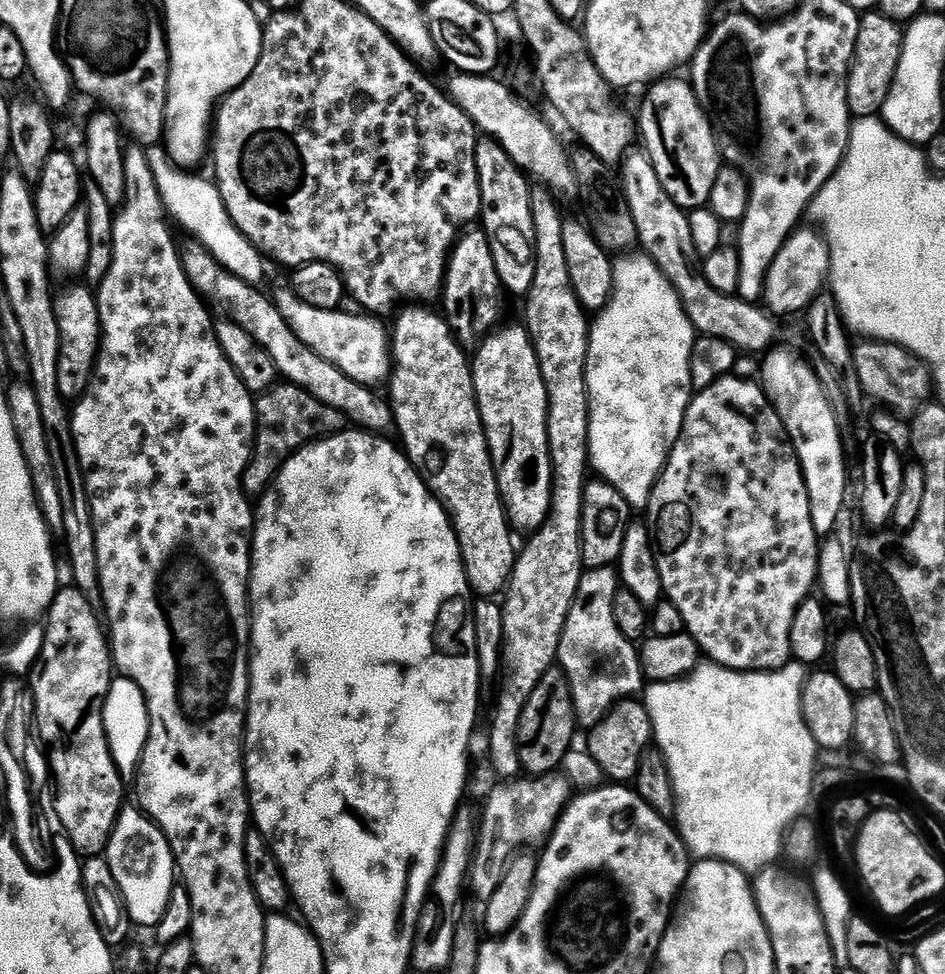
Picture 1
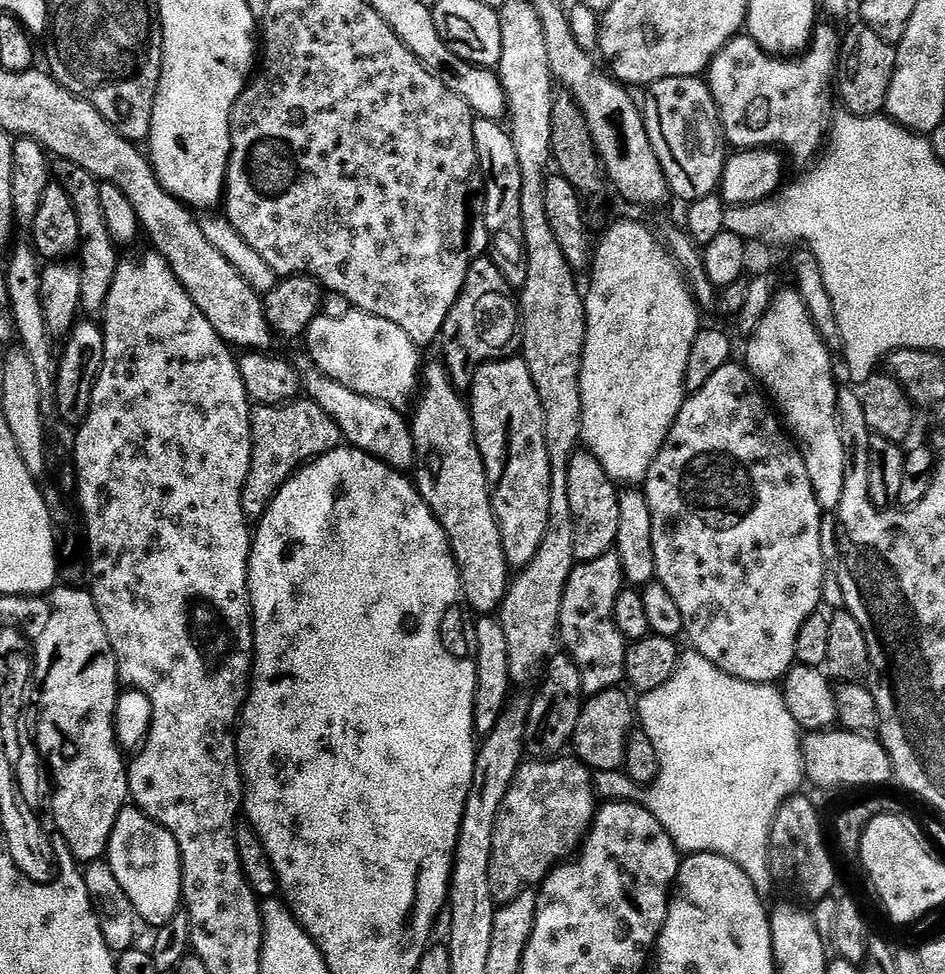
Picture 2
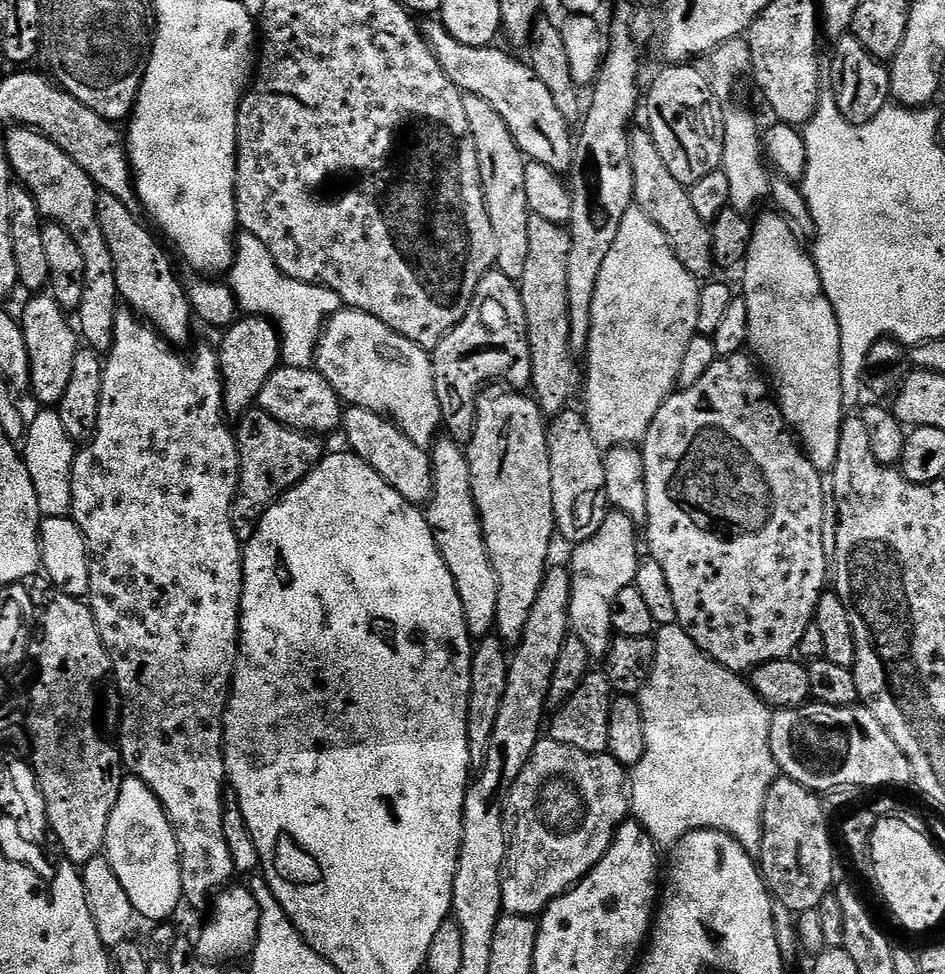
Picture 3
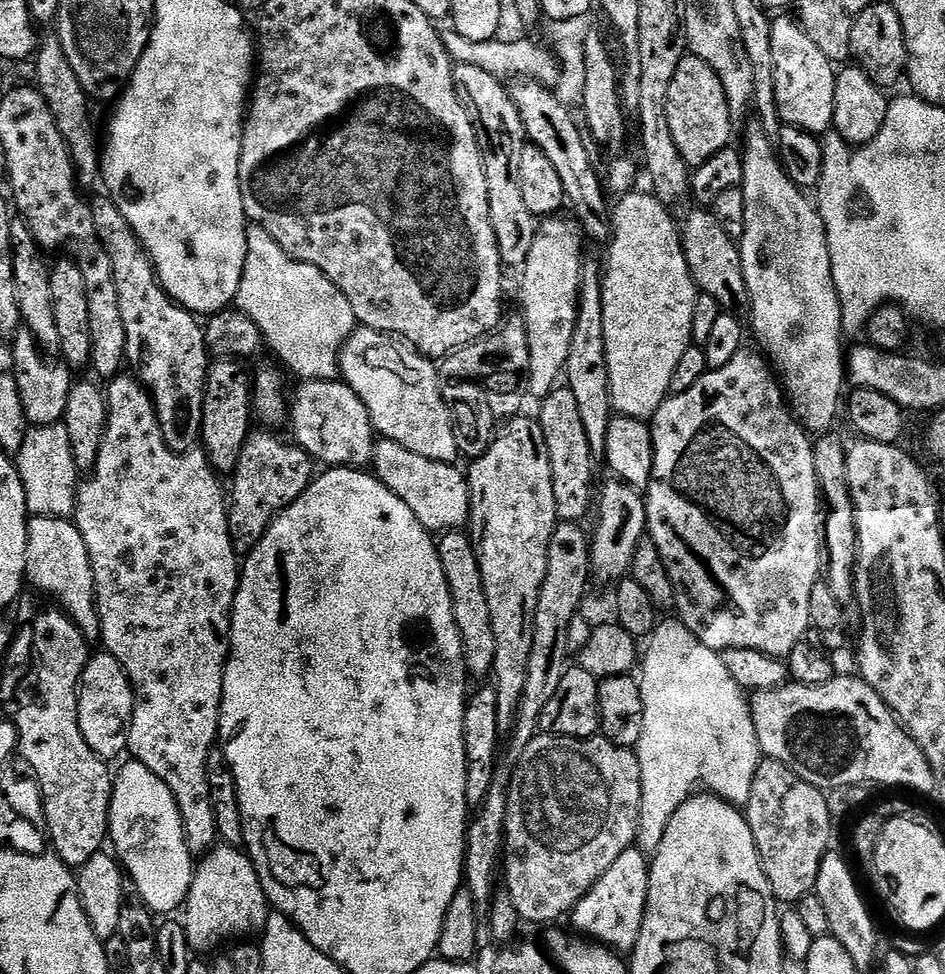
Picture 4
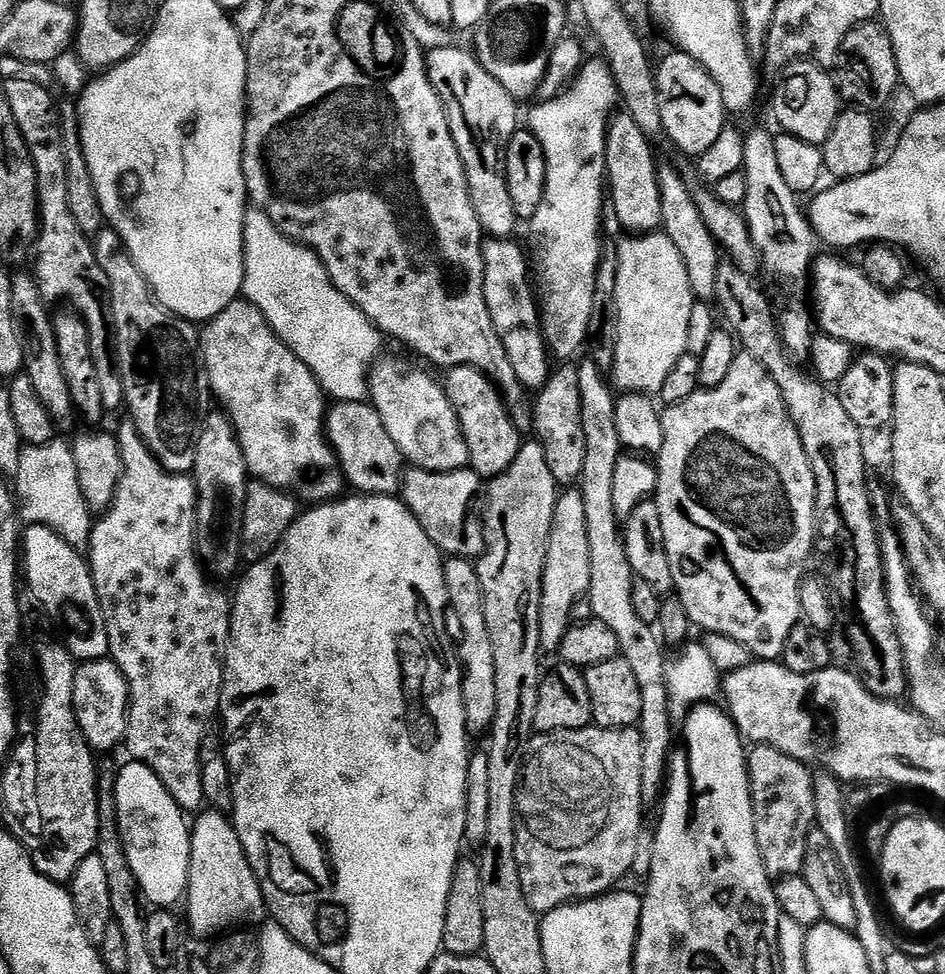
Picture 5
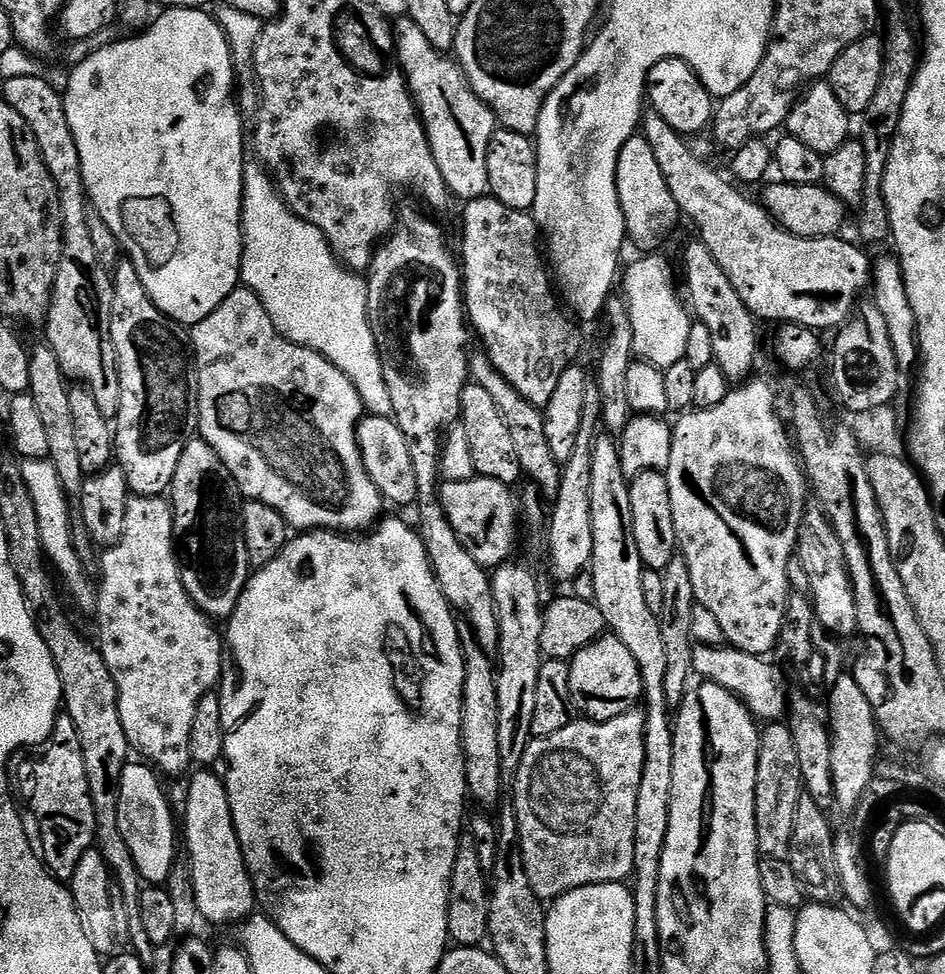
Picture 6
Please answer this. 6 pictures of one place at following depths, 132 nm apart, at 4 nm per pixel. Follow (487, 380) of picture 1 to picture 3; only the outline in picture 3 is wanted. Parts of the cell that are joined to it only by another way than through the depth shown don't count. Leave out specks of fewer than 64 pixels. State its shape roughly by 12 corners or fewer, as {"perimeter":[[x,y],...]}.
{"perimeter":[[499,382],[466,445],[495,631],[524,639],[557,535],[546,417]]}

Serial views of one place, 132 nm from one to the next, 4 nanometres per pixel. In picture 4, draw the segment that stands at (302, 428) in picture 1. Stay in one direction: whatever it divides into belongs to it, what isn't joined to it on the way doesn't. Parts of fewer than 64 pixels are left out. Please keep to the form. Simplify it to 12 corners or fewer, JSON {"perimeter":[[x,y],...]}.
{"perimeter":[[249,431],[228,533],[251,552],[314,479],[305,448]]}

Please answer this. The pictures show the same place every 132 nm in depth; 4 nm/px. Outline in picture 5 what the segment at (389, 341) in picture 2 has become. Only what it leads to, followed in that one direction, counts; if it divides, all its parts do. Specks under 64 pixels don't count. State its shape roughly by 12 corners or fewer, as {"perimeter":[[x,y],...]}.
{"perimeter":[[400,360],[371,365],[372,407],[405,461],[468,467],[443,387]]}

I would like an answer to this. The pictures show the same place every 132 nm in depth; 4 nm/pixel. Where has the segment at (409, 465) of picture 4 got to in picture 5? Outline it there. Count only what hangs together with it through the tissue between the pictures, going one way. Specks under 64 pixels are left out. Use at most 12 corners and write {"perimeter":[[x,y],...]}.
{"perimeter":[[409,467],[399,495],[445,557],[484,551],[482,477]]}

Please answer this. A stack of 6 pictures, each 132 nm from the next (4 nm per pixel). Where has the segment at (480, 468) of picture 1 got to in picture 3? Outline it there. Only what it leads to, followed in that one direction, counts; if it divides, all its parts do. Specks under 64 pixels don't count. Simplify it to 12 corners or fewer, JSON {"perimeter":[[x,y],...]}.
{"perimeter":[[433,443],[434,542],[468,632],[491,637],[498,574],[474,502],[468,453]]}

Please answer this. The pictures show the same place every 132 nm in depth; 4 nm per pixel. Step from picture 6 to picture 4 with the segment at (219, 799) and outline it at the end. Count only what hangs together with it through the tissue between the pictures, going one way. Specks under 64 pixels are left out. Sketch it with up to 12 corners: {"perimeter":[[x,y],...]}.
{"perimeter":[[221,843],[199,857],[182,909],[189,949],[259,933],[256,867]]}

